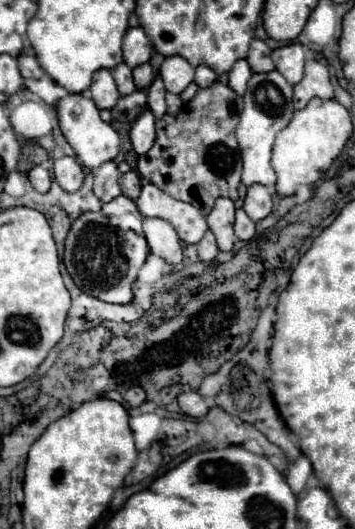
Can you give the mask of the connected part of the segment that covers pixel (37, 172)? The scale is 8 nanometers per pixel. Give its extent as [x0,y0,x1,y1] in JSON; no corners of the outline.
[27,165,51,193]

